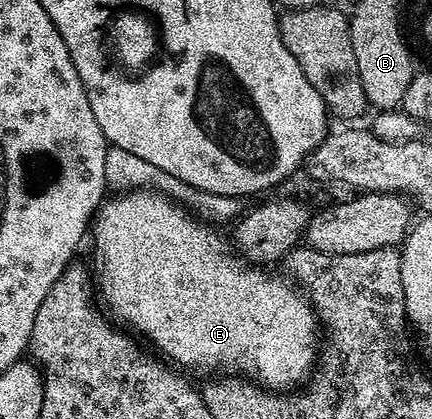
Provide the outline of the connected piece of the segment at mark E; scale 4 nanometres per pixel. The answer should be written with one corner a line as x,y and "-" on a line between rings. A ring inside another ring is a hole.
154,189
128,191
115,198
119,199
108,198
96,211
93,222
89,227
89,239
91,237
92,241
95,242
95,267
93,266
93,271
97,276
97,295
105,308
106,314
116,324
122,325
132,332
140,331
156,347
154,350
164,360
170,361
179,369
188,367
191,371
219,371
215,373
226,373
231,377
246,377
258,386
276,393
290,392
292,389
308,382
309,376
317,363
317,352
321,347
321,324
314,307
311,306
311,300
303,294
302,290
290,278
284,277
282,274
280,274
281,276
274,275
271,272
274,270
264,269
262,266
252,265
250,262
244,261
233,250
232,244
228,240
227,244
215,232
218,230
212,224
204,223
202,219
196,219
183,204
159,194

